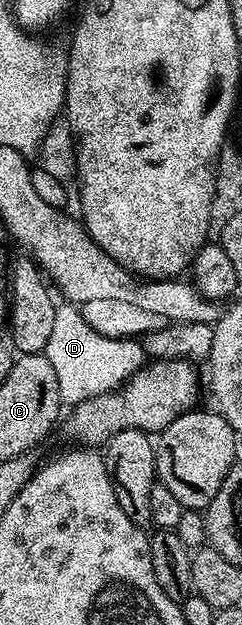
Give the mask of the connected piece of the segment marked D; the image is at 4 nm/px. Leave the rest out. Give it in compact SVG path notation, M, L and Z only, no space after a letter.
M69 302L59 303L56 307L56 319L44 355L48 362L52 362L52 370L56 370L60 398L66 406L121 388L131 376L141 371L148 360L137 339L105 337L97 333L82 317L81 307Z

